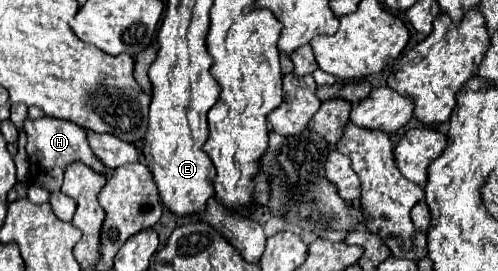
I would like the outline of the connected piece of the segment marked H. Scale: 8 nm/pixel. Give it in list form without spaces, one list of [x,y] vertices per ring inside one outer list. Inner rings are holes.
[[[43,116],[39,120],[31,120],[25,118],[23,124],[25,132],[27,132],[27,156],[29,156],[29,170],[31,170],[31,180],[41,184],[43,188],[47,188],[49,192],[57,192],[61,190],[63,184],[63,172],[65,166],[81,160],[87,166],[91,166],[93,170],[105,174],[105,166],[95,158],[95,154],[89,148],[87,142],[87,132],[83,128],[79,128],[77,124],[71,124],[67,120],[59,120],[59,118],[49,118]]]

